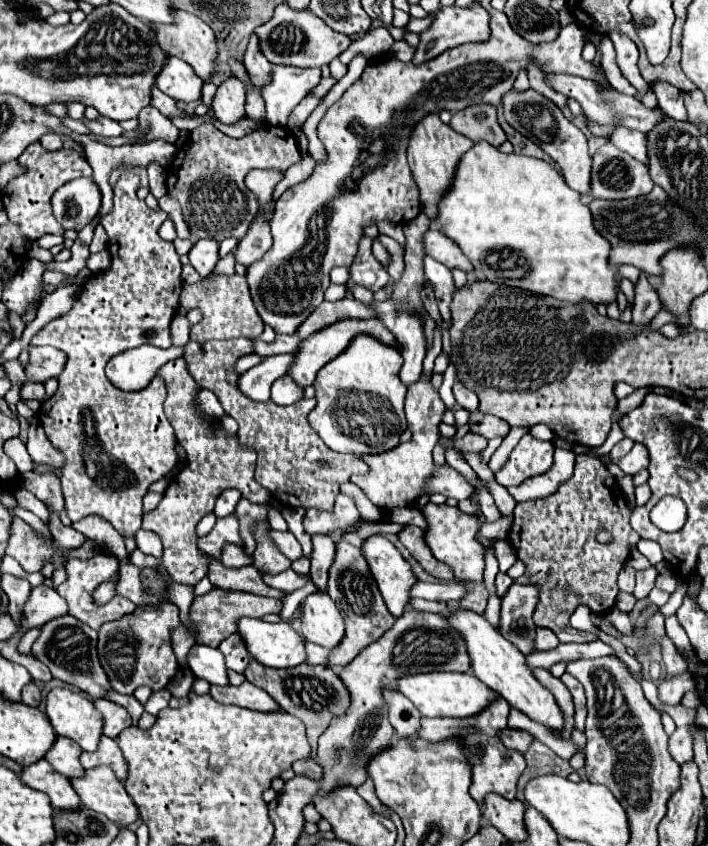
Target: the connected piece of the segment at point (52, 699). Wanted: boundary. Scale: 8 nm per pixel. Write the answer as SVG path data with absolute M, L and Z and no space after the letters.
M54 688L46 698L46 714L60 736L72 738L82 750L96 750L102 720L86 696L66 688Z

